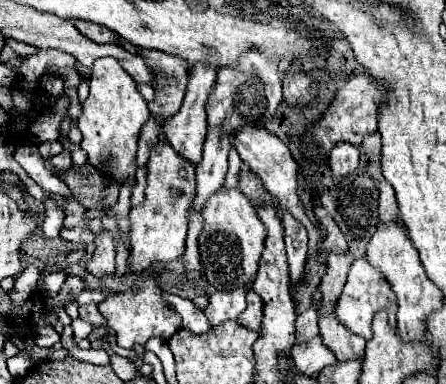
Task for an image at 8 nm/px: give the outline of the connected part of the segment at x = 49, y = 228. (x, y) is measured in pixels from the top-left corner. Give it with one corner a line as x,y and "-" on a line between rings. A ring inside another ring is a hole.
52,196
44,198
44,224
42,224
42,230
46,236
58,236
60,234
60,228
62,228
62,220
64,220
64,212
58,208
56,200

